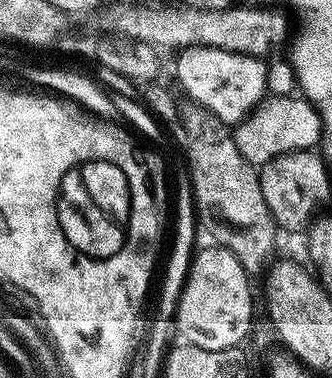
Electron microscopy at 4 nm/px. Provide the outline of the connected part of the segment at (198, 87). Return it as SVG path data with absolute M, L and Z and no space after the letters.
M197 46L182 50L174 58L173 65L179 76L179 85L191 96L190 100L227 127L246 120L268 92L267 65L260 58L249 54Z

